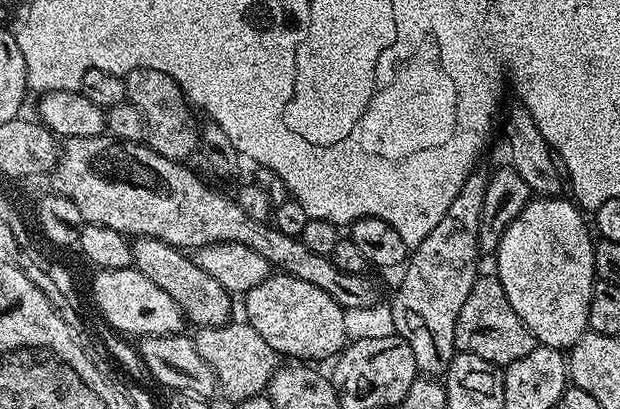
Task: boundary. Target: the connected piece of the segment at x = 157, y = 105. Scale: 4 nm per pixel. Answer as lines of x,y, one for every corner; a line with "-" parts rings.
134,69
125,74
125,80
127,101
136,105
143,116
146,148
177,162
182,162
183,157
200,148
200,126
195,125
192,106
185,100
184,90
174,79
161,71

